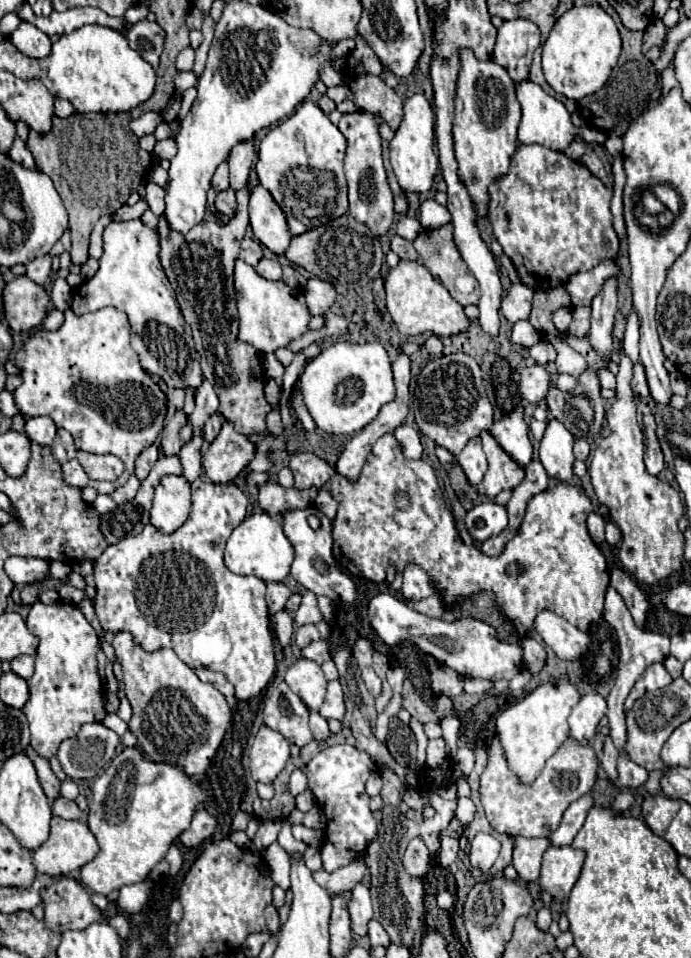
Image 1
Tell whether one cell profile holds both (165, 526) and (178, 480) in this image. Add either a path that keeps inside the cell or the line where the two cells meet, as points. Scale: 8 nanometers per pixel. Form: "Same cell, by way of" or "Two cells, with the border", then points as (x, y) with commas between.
Same cell, by way of (177, 503)

